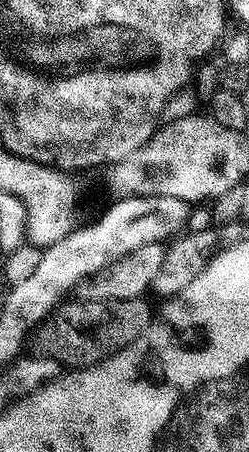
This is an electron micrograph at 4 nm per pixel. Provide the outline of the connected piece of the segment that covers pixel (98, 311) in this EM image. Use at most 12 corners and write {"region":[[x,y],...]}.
{"region":[[147,298],[67,302],[38,329],[47,357],[90,368],[151,325]]}

